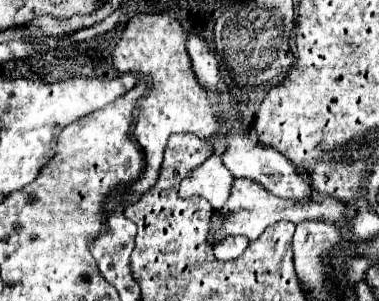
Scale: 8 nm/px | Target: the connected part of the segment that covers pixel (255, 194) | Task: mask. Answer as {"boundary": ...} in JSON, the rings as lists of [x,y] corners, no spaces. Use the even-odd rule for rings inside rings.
{"boundary":[[[235,179],[228,203],[222,209],[216,209],[212,215],[210,223],[210,233],[208,233],[208,243],[214,247],[216,243],[224,241],[228,235],[244,235],[248,241],[254,241],[262,235],[262,231],[278,221],[292,221],[300,223],[304,219],[320,219],[320,221],[330,221],[330,223],[342,223],[346,207],[336,201],[334,197],[326,197],[322,203],[318,201],[308,201],[308,203],[294,203],[286,199],[278,199],[272,193],[268,193],[262,185],[250,179]]]}

